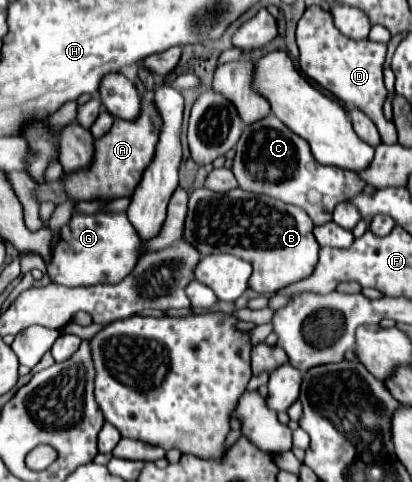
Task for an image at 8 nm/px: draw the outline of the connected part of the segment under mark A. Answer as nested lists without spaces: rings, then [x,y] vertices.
[[[142,98],[142,114],[138,116],[138,120],[128,122],[128,120],[114,120],[112,130],[98,138],[94,142],[96,146],[96,154],[94,154],[94,162],[90,164],[90,168],[74,172],[66,178],[66,190],[72,198],[72,202],[60,204],[52,218],[48,220],[48,228],[56,234],[70,218],[70,210],[76,202],[80,200],[94,200],[94,198],[120,198],[120,196],[132,196],[134,188],[138,186],[144,168],[150,164],[152,156],[154,156],[154,146],[158,142],[158,132],[160,132],[160,114],[154,108],[154,102],[150,98]]]

